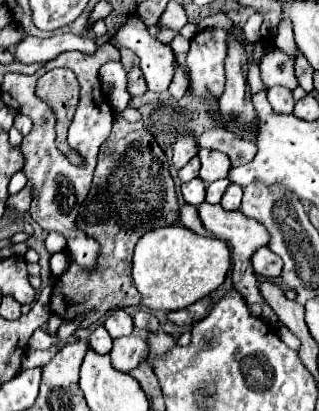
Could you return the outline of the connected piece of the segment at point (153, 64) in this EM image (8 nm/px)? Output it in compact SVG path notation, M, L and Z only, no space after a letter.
M129 16L127 22L113 36L113 44L131 48L143 68L143 76L151 92L161 94L169 88L171 78L175 74L175 56L171 46L159 42L147 32L147 26L139 20L139 16Z

